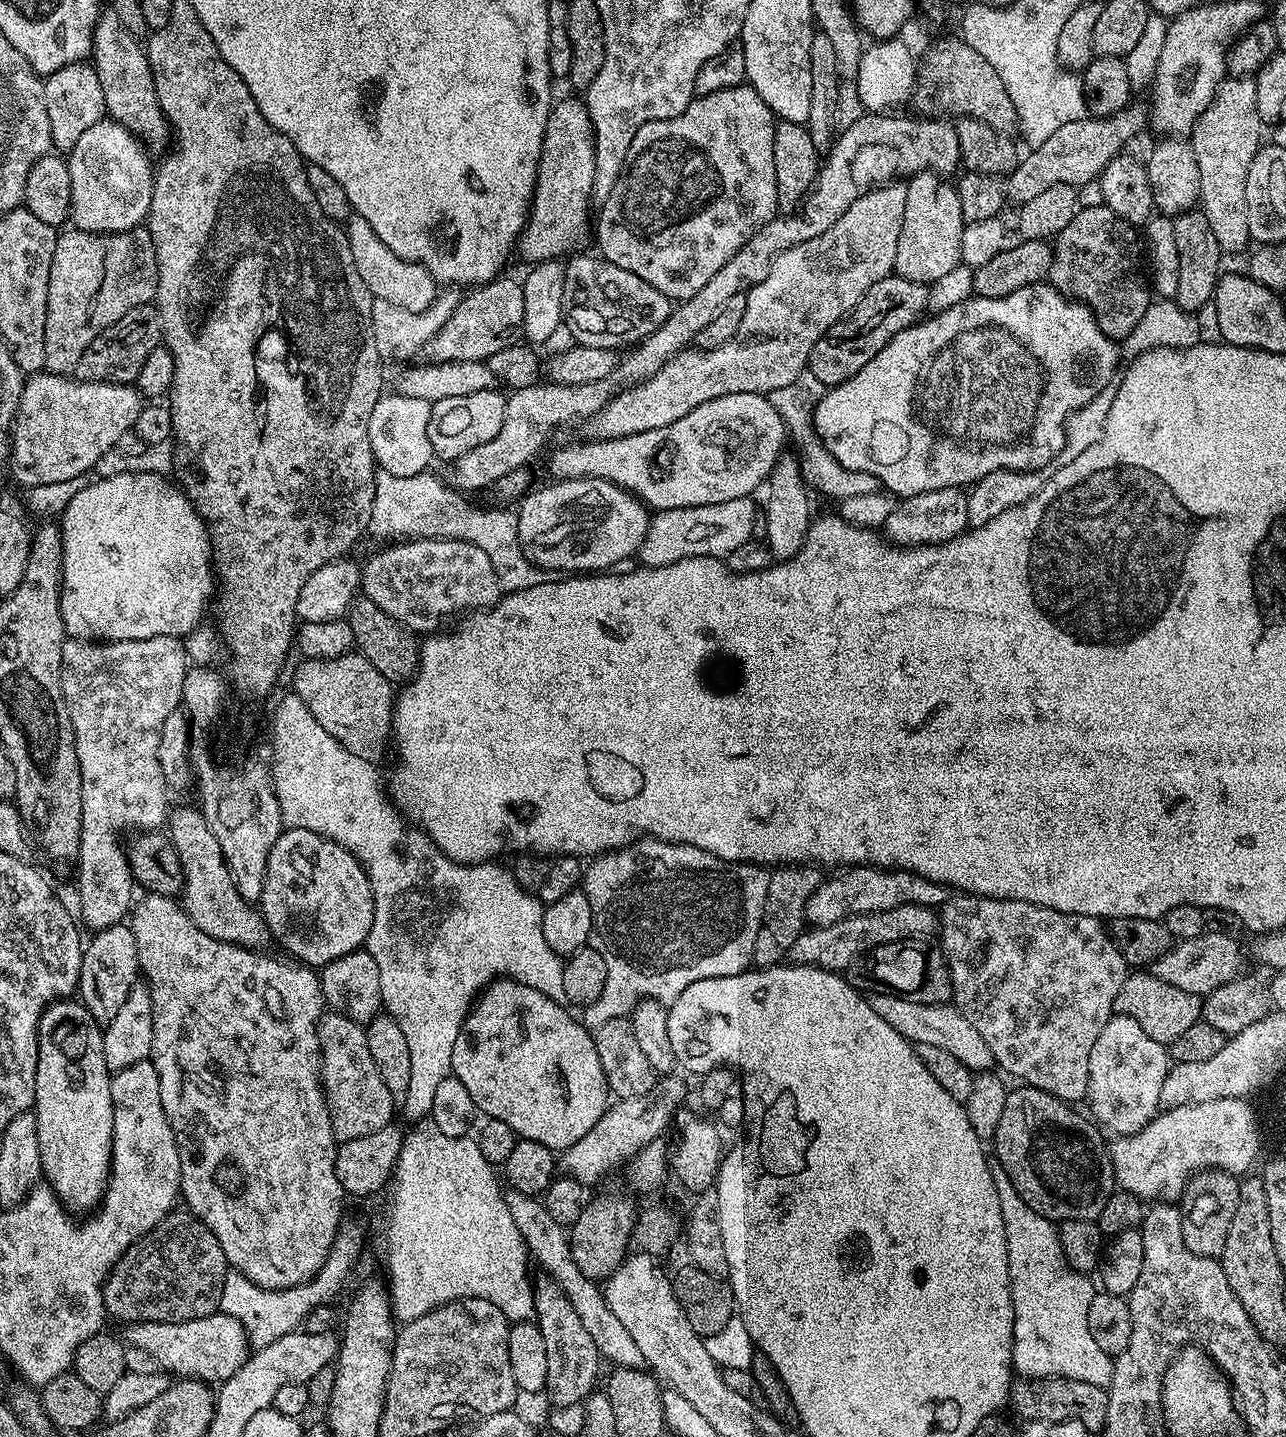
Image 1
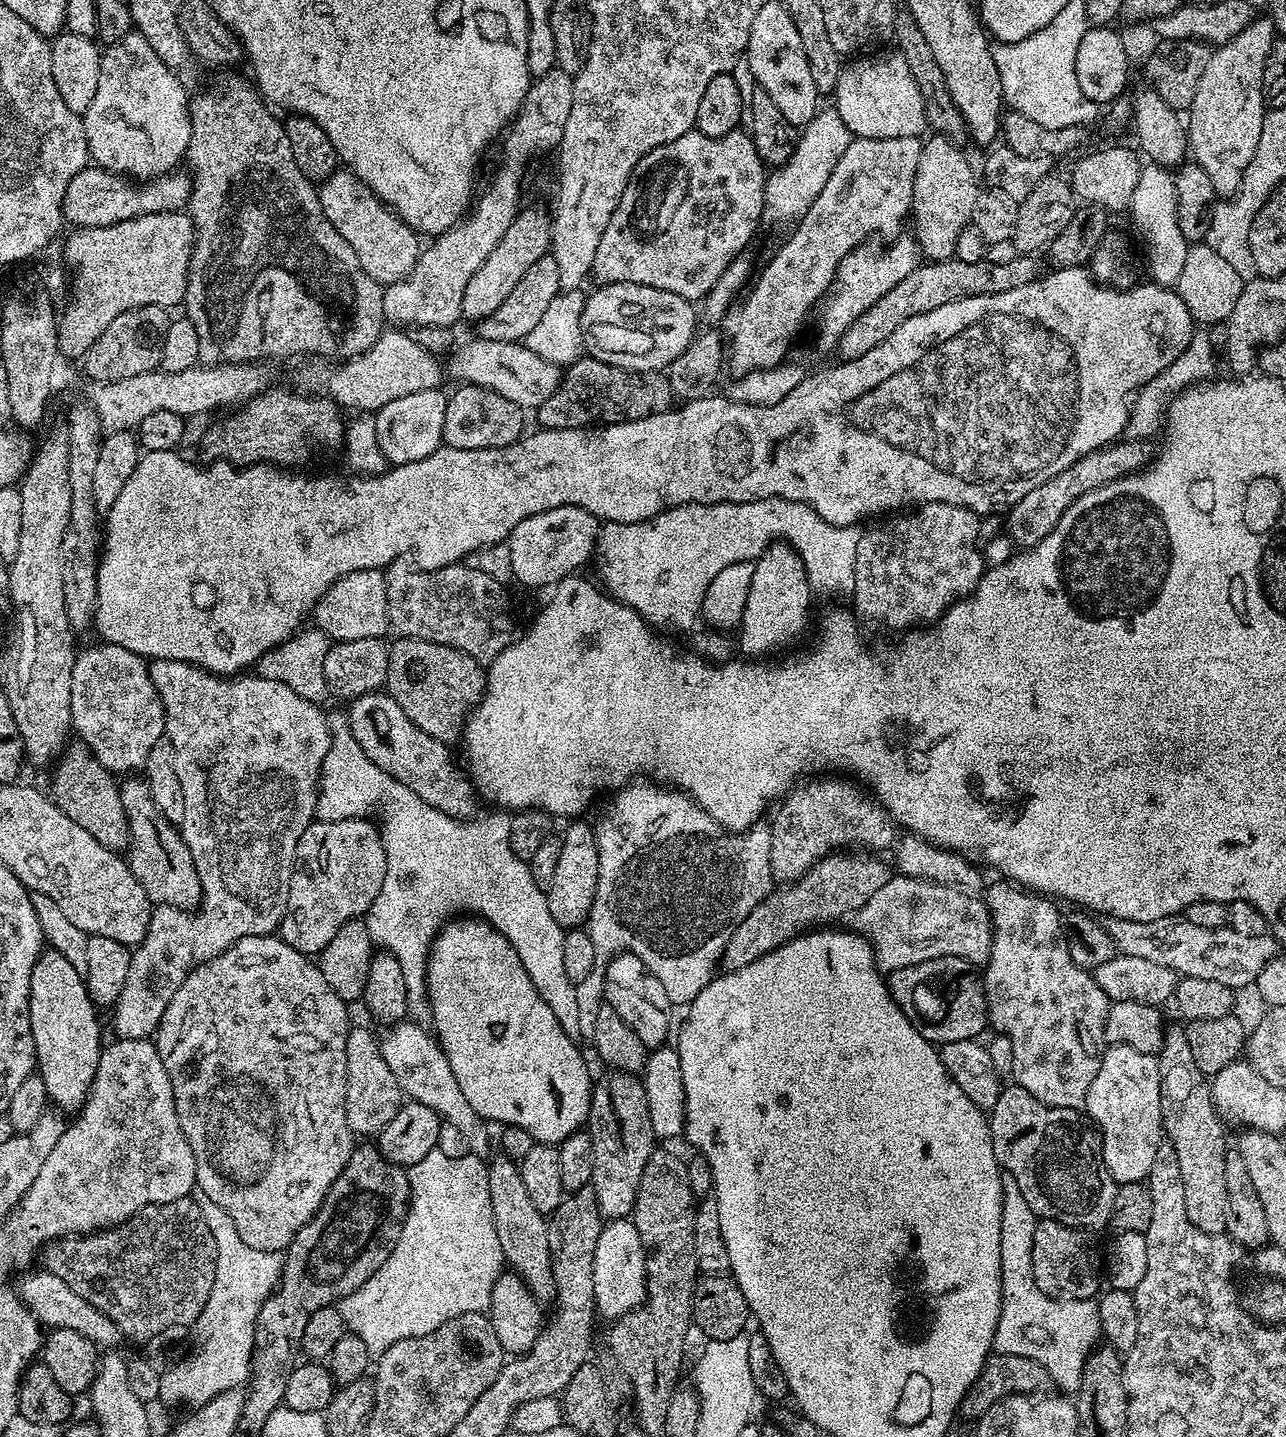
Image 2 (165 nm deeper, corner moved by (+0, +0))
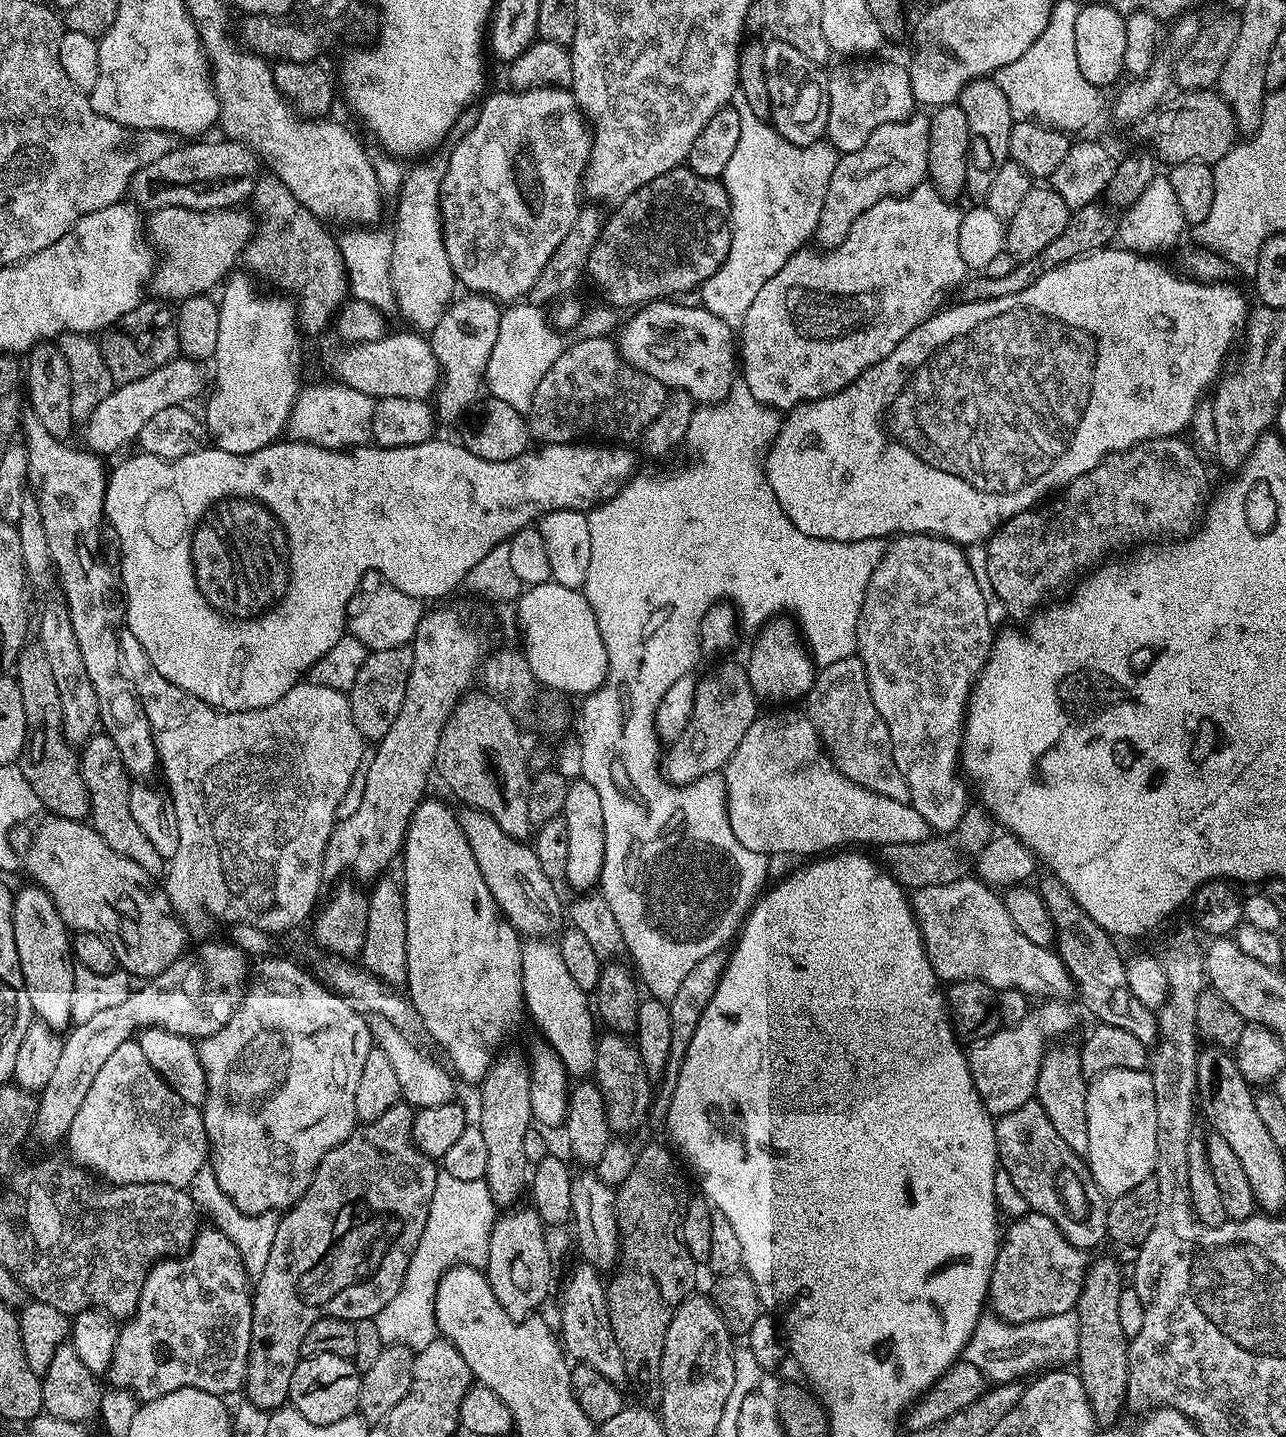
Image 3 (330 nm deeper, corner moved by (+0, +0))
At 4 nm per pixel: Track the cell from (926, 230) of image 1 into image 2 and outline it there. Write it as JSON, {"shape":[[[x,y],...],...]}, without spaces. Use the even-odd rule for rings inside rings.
{"shape":[[[939,134],[929,135],[929,140],[923,141],[918,158],[918,174],[914,174],[914,194],[912,195],[912,210],[910,213],[910,224],[913,224],[914,235],[921,253],[929,261],[950,260],[956,255],[959,235],[964,228],[969,227],[972,219],[972,211],[976,200],[982,191],[981,185],[976,185],[978,172],[972,169],[970,161],[964,157],[964,148],[961,145],[953,144],[945,136]]]}

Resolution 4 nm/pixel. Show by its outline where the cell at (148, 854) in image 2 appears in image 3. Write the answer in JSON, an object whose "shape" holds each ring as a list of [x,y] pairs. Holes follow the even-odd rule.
{"shape":[[[93,734],[79,749],[78,755],[82,778],[85,780],[86,790],[89,792],[89,817],[92,829],[102,838],[102,842],[106,842],[106,846],[110,846],[110,850],[114,850],[114,854],[118,854],[122,858],[130,858],[130,862],[138,862],[138,866],[142,866],[142,870],[146,870],[146,874],[150,874],[153,878],[159,877],[165,871],[166,861],[162,858],[162,854],[158,854],[158,850],[154,850],[150,838],[146,838],[146,834],[142,834],[138,822],[134,822],[134,814],[130,814],[130,790],[134,780],[128,767],[122,762],[122,754],[118,754],[118,746],[114,746],[114,742],[109,736]]]}

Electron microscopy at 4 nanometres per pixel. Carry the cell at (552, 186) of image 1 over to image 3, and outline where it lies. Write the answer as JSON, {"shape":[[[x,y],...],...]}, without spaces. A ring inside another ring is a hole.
{"shape":[[[464,294],[460,298],[453,299],[442,314],[441,321],[430,333],[434,358],[438,358],[440,363],[440,382],[434,393],[434,411],[441,425],[455,425],[481,395],[487,362],[497,341],[502,313],[501,305],[491,296]]]}

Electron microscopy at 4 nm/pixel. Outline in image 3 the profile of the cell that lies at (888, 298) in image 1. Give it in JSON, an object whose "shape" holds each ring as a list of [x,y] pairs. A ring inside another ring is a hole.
{"shape":[[[1097,202],[1077,208],[1069,215],[1066,230],[1062,230],[1062,234],[1058,234],[1058,238],[1054,238],[1054,242],[1050,242],[1050,246],[1046,246],[1046,250],[1042,250],[1042,254],[1029,260],[1016,262],[1013,269],[1010,270],[1010,274],[1006,274],[1005,277],[994,278],[985,274],[973,275],[960,285],[959,295],[964,295],[961,297],[965,301],[969,301],[993,300],[994,298],[1006,298],[1006,294],[1018,294],[1018,290],[1026,290],[1026,286],[1034,286],[1034,282],[1038,282],[1038,278],[1042,278],[1042,274],[1046,274],[1066,262],[1077,260],[1079,256],[1084,256],[1088,252],[1109,247],[1116,240],[1117,227],[1117,213],[1103,203]]]}

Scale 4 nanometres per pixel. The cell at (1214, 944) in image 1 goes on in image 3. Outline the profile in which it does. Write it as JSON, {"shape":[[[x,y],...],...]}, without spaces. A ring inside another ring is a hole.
{"shape":[[[965,878],[946,886],[918,888],[911,893],[910,899],[924,939],[928,961],[941,981],[981,980],[997,990],[1017,988],[1020,992],[1027,992],[1032,998],[1071,1001],[1077,995],[1076,981],[1068,973],[1068,967],[1060,961],[1059,955],[1052,948],[1034,946],[1034,942],[1030,942],[1030,938],[1026,938],[1026,934],[1018,930],[1014,918],[1010,918],[1010,910],[1006,910],[1001,893],[983,880]]]}

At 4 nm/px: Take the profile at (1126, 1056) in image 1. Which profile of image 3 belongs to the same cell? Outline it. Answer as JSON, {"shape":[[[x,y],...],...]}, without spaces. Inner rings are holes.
{"shape":[[[1111,1068],[1089,1083],[1086,1094],[1086,1131],[1090,1133],[1090,1146],[1086,1163],[1098,1190],[1105,1197],[1126,1194],[1138,1182],[1149,1179],[1156,1170],[1158,1154],[1158,1110],[1154,1106],[1154,1082],[1151,1071],[1139,1068]]]}

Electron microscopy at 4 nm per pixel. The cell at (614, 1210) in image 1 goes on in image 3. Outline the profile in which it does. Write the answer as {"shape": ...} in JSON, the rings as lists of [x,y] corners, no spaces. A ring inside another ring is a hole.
{"shape":[[[604,1034],[596,1042],[596,1066],[594,1083],[600,1088],[600,1093],[606,1106],[606,1118],[609,1129],[616,1134],[632,1134],[644,1120],[644,1115],[651,1107],[654,1091],[648,1083],[650,1077],[644,1071],[640,1049],[627,1035]]]}

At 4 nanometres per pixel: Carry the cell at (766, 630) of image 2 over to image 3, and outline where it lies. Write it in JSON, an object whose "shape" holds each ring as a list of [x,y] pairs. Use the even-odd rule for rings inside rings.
{"shape":[[[769,621],[759,629],[757,640],[746,659],[745,668],[751,689],[759,701],[786,704],[788,700],[803,699],[813,686],[816,664],[808,650],[800,645],[797,629],[789,622]]]}

